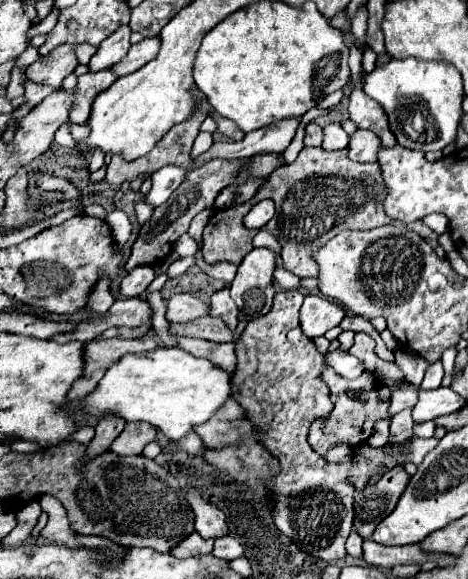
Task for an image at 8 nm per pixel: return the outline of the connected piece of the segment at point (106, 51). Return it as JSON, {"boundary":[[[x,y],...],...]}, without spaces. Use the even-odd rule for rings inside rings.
{"boundary":[[[122,25],[122,27],[118,27],[116,33],[112,33],[108,39],[104,39],[104,43],[100,43],[100,47],[98,47],[98,53],[88,63],[90,71],[110,69],[120,59],[124,59],[124,55],[130,49],[130,35],[132,35],[130,27]]]}

